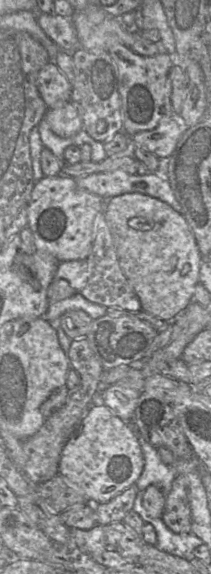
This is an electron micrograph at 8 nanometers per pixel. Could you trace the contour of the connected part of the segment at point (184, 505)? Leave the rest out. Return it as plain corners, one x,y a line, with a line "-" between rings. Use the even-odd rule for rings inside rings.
177,475
173,480
161,519
174,533
191,532
191,510
184,476

